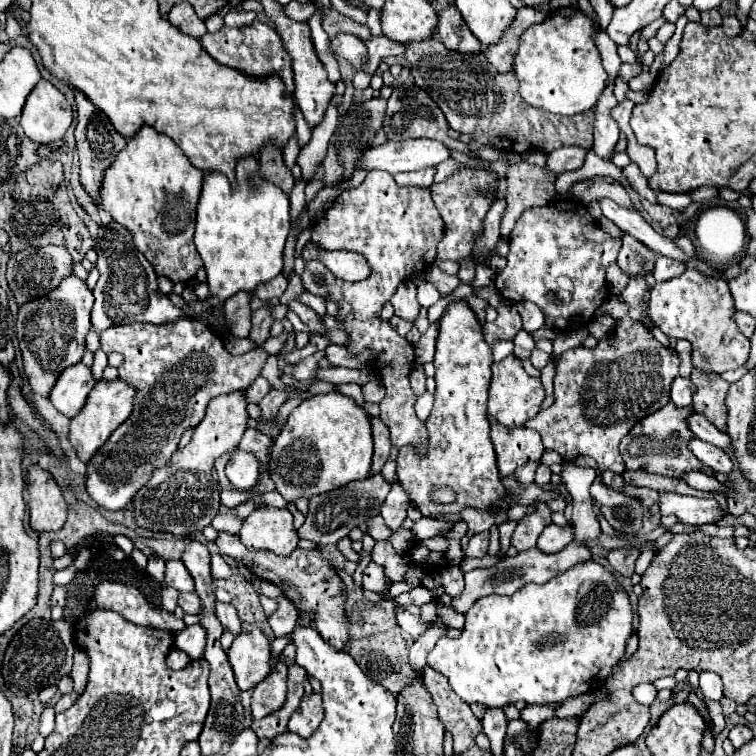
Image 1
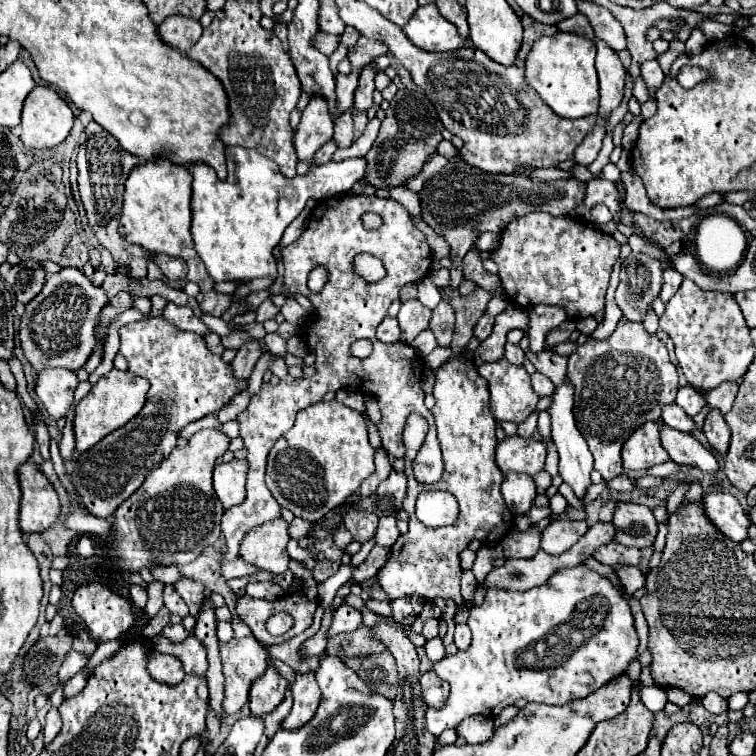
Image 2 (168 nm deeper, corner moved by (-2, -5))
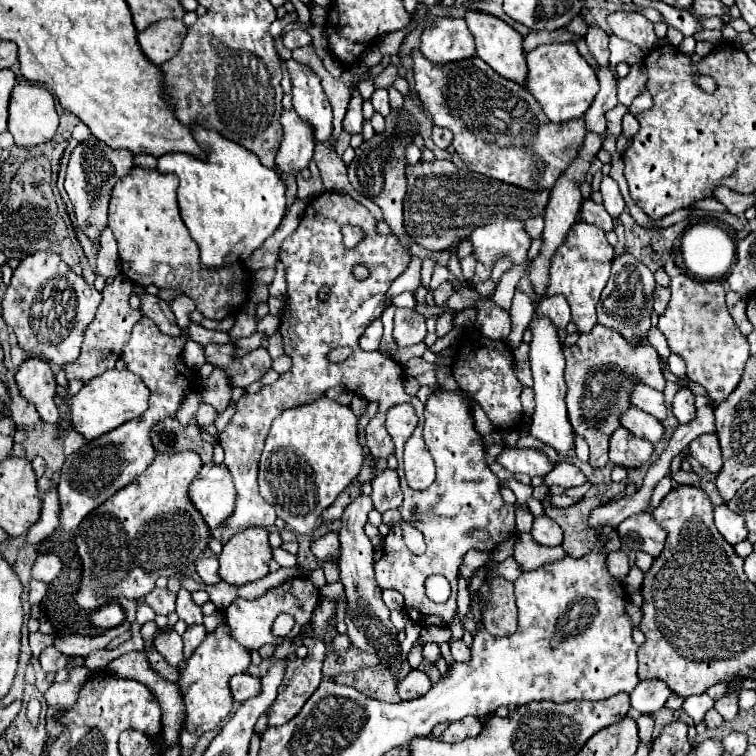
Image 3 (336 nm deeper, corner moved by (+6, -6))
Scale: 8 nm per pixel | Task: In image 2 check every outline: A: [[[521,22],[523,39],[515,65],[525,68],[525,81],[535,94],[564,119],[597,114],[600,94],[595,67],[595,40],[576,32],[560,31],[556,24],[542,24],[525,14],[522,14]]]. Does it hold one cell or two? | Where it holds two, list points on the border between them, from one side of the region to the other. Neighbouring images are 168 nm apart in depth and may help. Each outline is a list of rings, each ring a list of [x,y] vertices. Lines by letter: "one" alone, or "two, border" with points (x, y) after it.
A: two, border (559, 30), (553, 34), (541, 35), (531, 45), (525, 56), (524, 66)

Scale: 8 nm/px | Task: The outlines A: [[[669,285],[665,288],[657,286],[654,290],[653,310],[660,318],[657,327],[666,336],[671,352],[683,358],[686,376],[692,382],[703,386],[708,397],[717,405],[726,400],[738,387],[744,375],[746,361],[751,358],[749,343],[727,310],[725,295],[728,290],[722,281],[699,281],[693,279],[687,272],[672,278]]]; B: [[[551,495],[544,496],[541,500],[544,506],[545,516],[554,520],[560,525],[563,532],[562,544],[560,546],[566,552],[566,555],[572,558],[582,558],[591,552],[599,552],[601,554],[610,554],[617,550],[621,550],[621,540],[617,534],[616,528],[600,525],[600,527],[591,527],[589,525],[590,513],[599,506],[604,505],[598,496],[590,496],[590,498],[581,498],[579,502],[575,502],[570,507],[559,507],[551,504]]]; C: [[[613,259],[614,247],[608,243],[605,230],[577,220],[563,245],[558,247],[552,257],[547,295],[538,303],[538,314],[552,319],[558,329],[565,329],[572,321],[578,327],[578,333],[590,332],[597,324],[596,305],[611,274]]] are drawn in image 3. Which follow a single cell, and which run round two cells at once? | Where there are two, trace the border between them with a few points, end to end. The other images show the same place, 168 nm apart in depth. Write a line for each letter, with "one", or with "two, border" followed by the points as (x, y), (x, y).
A: two, border (669, 287), (670, 296), (660, 316)
B: one
C: two, border (547, 295), (560, 294), (565, 299), (570, 308), (571, 320)

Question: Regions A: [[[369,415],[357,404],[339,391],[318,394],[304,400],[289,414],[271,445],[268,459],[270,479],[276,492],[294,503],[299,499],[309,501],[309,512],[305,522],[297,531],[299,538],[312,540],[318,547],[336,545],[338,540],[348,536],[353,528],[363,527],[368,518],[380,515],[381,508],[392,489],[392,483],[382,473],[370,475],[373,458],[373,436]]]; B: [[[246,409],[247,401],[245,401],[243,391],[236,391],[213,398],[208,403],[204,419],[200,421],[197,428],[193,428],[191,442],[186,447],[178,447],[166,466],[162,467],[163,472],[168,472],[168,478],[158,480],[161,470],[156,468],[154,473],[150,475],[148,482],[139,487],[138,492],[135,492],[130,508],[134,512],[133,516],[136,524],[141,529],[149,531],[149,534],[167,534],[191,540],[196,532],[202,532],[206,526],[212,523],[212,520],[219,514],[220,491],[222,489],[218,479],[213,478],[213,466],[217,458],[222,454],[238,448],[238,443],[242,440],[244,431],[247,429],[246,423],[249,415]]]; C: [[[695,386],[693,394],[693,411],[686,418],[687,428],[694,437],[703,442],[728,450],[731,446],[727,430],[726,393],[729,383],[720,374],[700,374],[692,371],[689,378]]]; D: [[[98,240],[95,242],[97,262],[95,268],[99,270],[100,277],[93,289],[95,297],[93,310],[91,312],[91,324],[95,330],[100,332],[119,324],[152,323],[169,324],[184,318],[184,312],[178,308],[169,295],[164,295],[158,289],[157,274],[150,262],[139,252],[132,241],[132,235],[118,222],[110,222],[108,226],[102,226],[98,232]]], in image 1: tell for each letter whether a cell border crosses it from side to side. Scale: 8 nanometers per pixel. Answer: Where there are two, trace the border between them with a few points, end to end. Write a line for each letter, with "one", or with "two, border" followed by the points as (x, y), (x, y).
A: two, border (369, 474), (364, 479), (348, 482), (324, 494), (314, 495), (308, 500)
B: one
C: two, border (693, 411), (705, 416), (724, 433)
D: one

